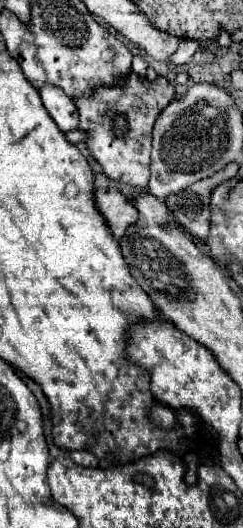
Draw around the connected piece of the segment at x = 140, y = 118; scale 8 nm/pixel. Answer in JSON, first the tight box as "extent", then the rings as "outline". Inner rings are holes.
{"extent":[75,73,173,189],"outline":[[[131,73],[123,87],[97,87],[93,97],[81,97],[75,101],[81,115],[79,125],[89,133],[87,149],[99,161],[105,175],[125,185],[133,185],[139,189],[147,187],[151,131],[159,113],[173,99],[173,85],[167,83],[167,79],[159,77],[157,81],[149,83]]]}

